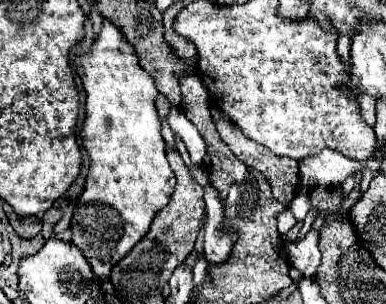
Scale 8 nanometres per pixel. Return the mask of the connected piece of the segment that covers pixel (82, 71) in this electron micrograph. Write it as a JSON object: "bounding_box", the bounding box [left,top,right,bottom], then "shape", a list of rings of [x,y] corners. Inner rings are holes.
{"bounding_box":[71,19,175,285],"shape":[[[107,19],[103,21],[101,35],[91,45],[89,55],[81,55],[77,59],[77,73],[87,93],[81,139],[89,153],[91,169],[85,179],[85,191],[79,197],[75,215],[71,219],[71,243],[79,247],[83,257],[89,261],[91,271],[95,273],[95,281],[101,285],[103,281],[111,279],[111,269],[135,247],[135,243],[139,243],[139,239],[147,235],[155,213],[169,203],[175,189],[175,175],[169,167],[165,141],[161,137],[161,125],[155,107],[155,97],[159,91],[155,81],[139,67],[135,51],[131,51],[129,43],[123,43],[123,35],[119,35],[119,29]]]}

